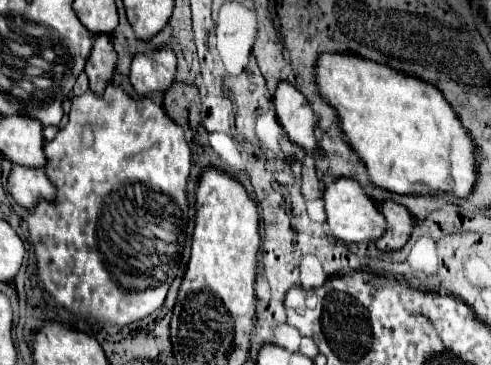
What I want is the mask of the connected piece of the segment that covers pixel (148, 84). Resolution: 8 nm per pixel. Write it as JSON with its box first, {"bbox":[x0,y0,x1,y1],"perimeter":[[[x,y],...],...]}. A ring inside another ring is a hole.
{"bbox":[131,47,177,95],"perimeter":[[[159,47],[149,53],[139,53],[131,61],[131,85],[139,95],[165,91],[175,79],[177,57],[171,47]]]}

